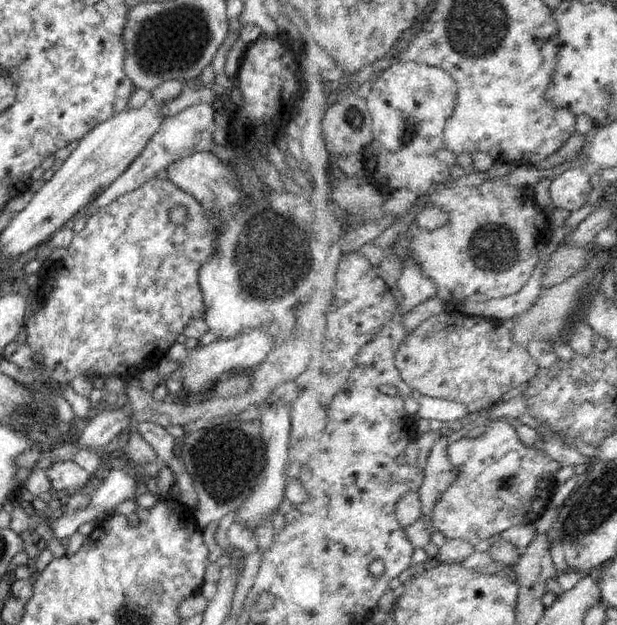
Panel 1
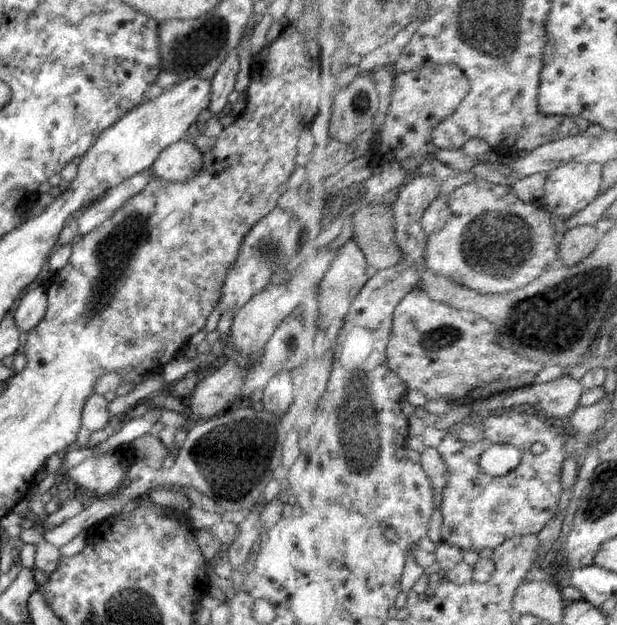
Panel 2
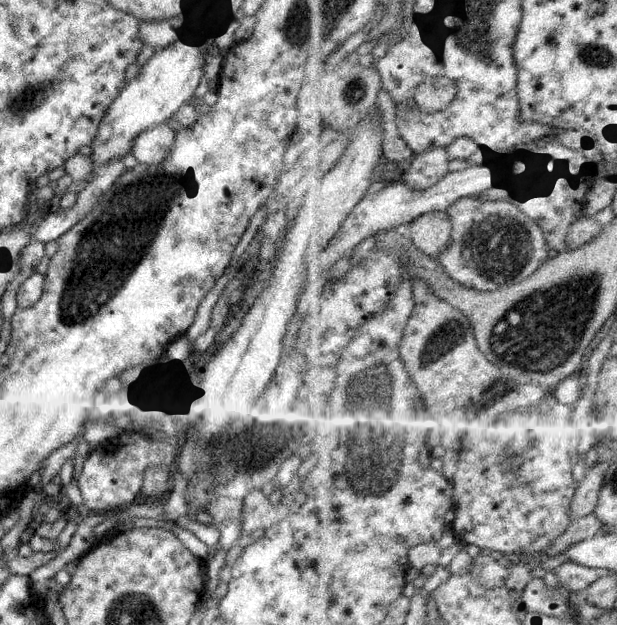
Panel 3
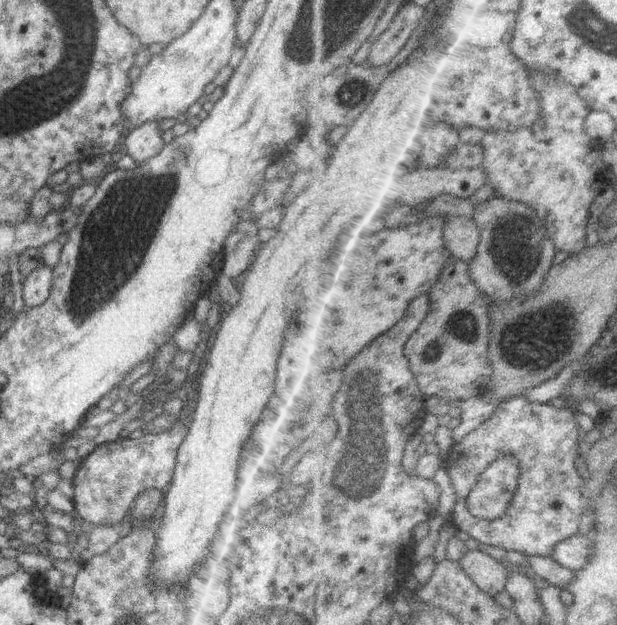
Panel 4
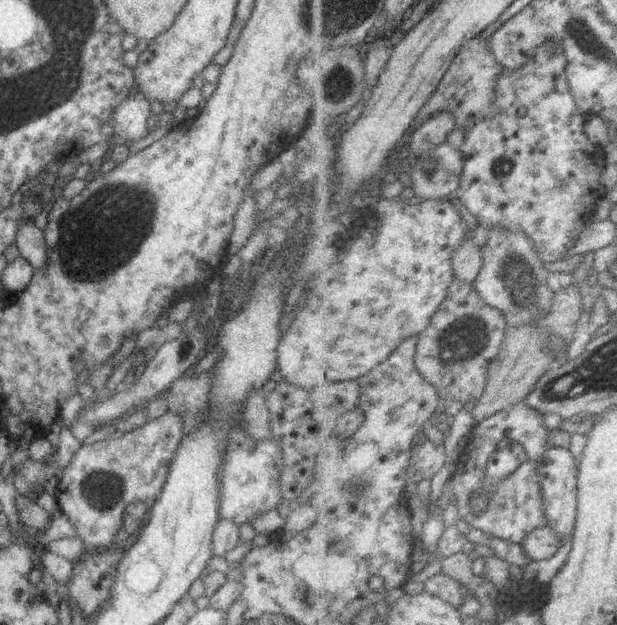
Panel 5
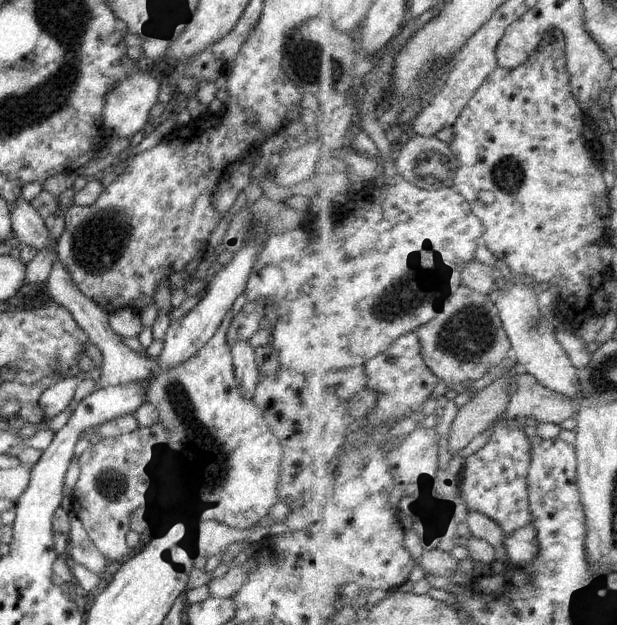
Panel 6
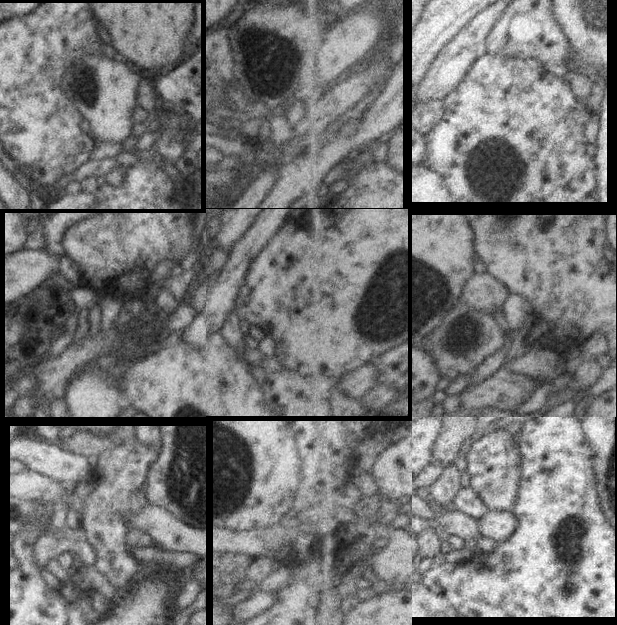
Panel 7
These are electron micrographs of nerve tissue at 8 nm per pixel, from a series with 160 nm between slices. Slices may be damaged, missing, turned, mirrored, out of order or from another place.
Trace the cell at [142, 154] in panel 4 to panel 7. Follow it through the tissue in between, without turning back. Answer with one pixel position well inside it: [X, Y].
[106, 92]

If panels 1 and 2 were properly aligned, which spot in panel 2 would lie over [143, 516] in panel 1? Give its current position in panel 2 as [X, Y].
[147, 513]

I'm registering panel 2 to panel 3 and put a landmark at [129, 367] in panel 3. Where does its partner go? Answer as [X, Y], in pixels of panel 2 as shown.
[139, 367]

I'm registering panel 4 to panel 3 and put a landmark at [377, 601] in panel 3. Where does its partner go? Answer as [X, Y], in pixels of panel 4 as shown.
[371, 590]

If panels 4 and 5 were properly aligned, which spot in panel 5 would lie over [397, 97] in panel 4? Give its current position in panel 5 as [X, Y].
[396, 94]

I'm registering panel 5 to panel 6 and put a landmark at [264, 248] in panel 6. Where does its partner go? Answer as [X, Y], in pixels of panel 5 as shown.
[264, 259]

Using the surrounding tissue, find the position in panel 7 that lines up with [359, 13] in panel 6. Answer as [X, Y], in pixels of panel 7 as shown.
[346, 12]

